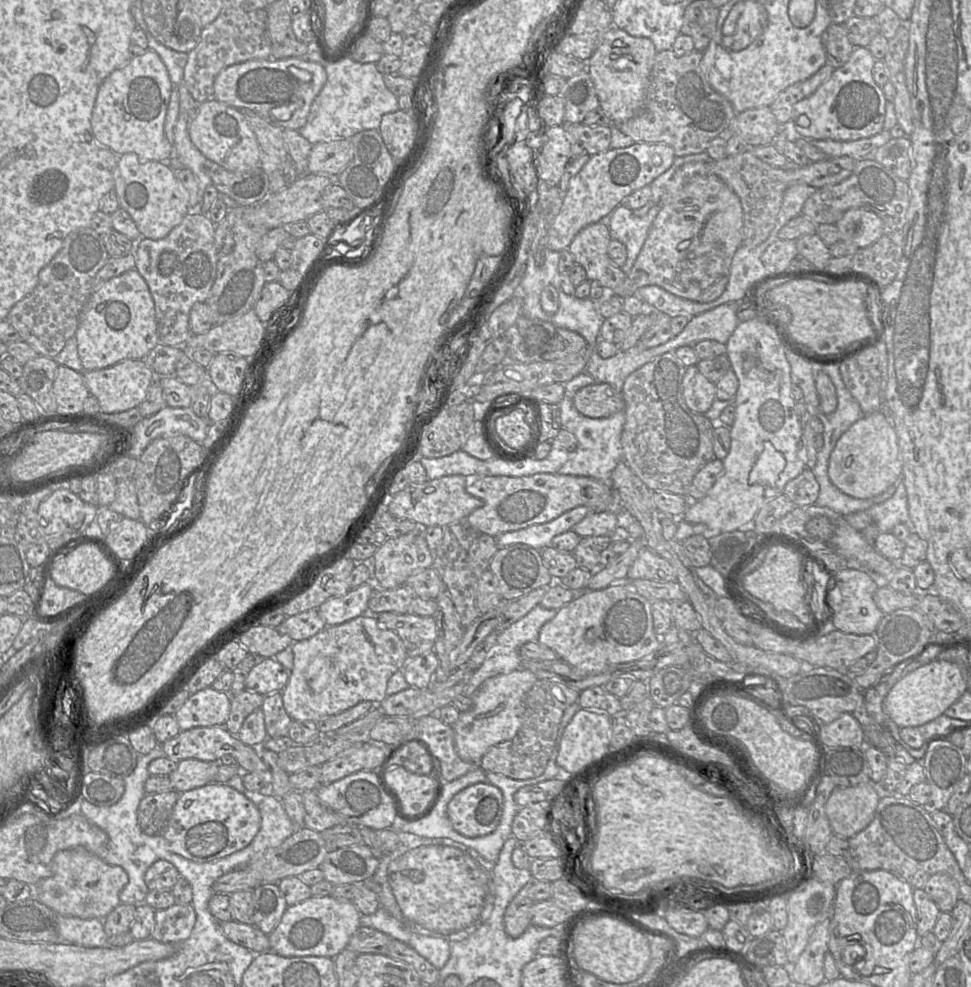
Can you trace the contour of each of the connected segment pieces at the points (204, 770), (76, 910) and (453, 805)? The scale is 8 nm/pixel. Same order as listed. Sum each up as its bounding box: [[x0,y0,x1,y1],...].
[[170,759,218,793],[33,848,128,919],[447,783,502,838]]

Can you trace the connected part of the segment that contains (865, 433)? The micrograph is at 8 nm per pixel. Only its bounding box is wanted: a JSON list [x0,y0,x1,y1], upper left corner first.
[829,411,902,499]

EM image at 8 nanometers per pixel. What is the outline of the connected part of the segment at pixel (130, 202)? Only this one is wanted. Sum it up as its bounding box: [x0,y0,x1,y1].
[114,153,189,238]

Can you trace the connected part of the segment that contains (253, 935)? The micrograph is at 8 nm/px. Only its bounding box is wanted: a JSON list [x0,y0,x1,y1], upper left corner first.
[220,921,270,954]

